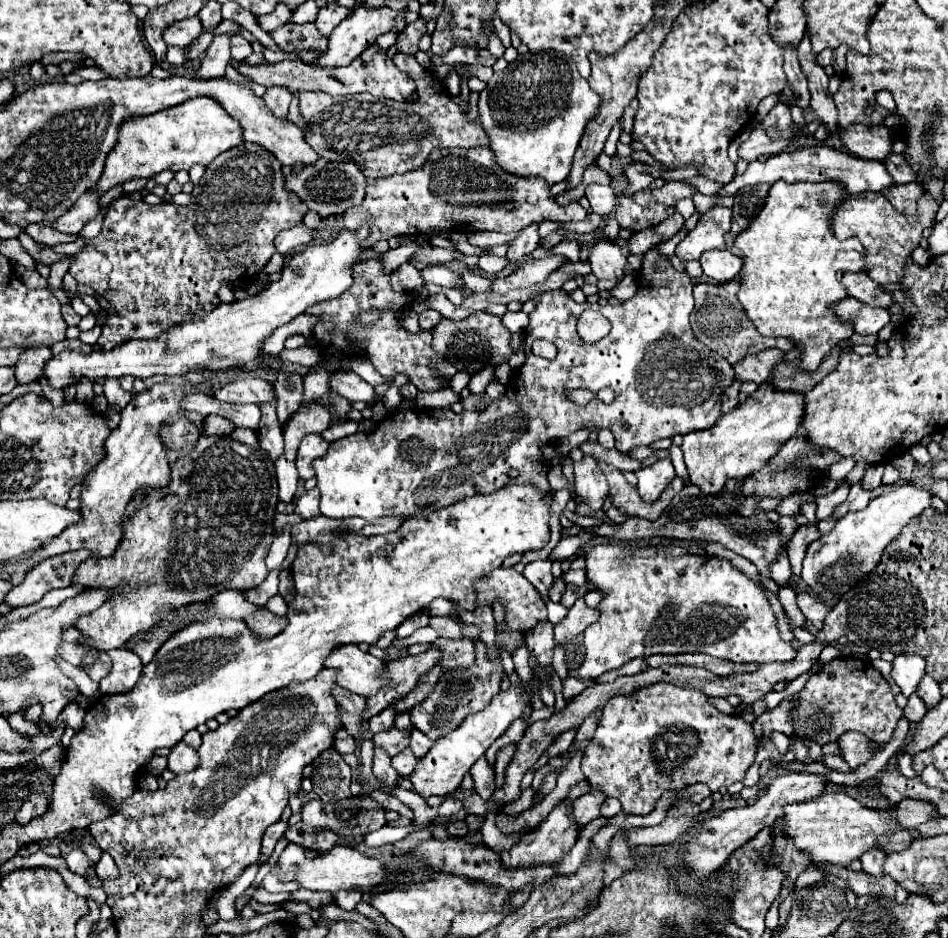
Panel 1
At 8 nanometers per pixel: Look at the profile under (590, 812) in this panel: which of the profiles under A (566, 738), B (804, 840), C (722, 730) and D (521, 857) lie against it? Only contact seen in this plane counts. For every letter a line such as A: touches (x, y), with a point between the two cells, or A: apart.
A: apart
B: apart
C: touches (601, 789)
D: touches (573, 803)

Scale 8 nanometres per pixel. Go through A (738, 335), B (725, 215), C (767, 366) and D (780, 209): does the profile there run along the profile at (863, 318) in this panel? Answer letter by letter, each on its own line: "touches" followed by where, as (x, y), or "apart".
A: apart
B: apart
C: apart
D: touches (840, 317)

